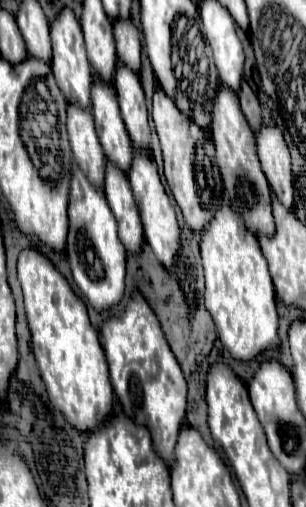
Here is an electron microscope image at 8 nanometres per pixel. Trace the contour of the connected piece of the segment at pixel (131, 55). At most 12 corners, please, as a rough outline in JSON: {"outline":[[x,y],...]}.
{"outline":[[115,20],[119,60],[137,72],[141,36],[131,20]]}

